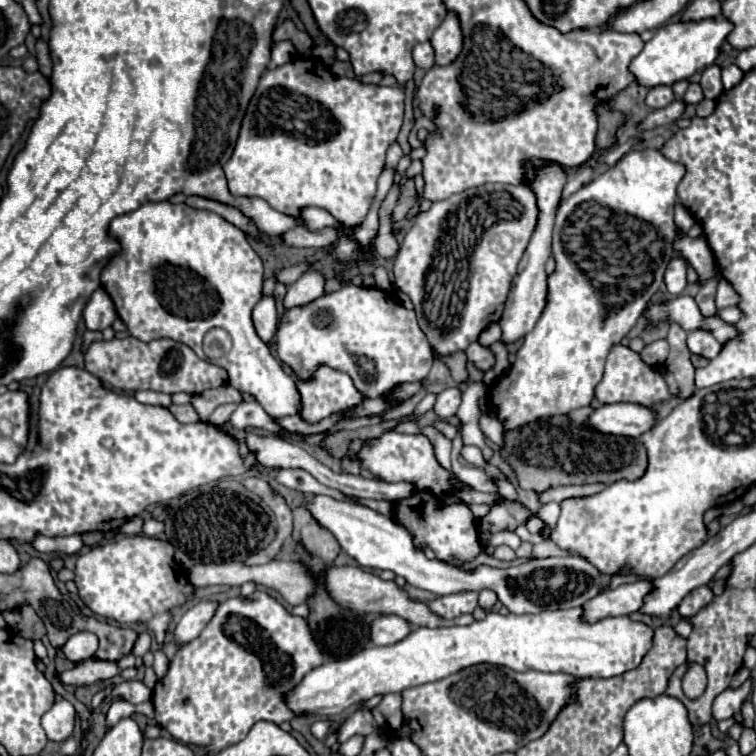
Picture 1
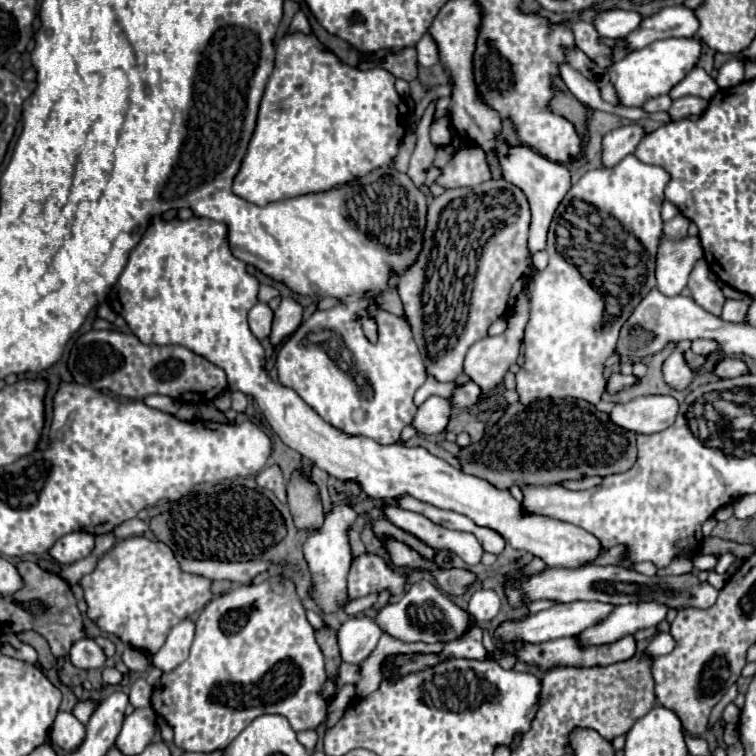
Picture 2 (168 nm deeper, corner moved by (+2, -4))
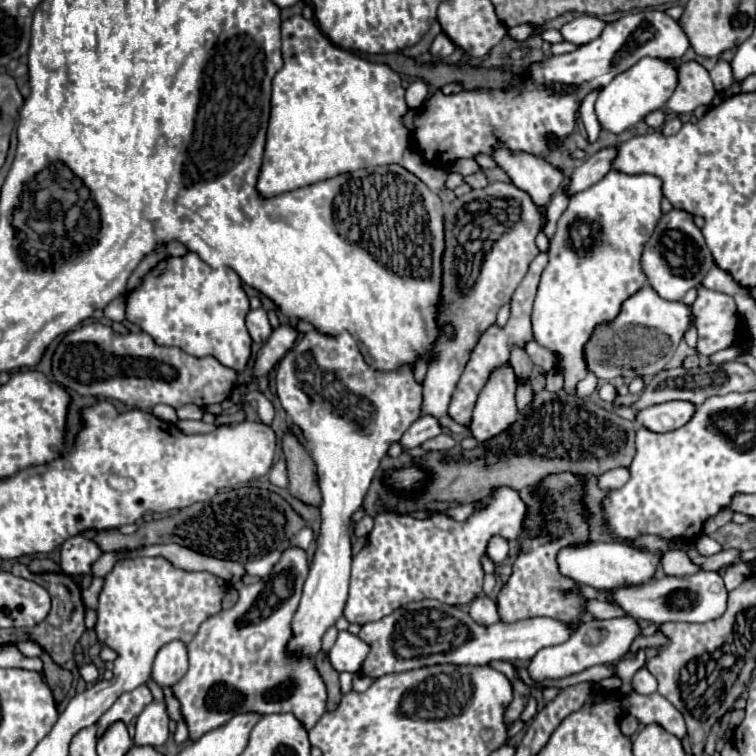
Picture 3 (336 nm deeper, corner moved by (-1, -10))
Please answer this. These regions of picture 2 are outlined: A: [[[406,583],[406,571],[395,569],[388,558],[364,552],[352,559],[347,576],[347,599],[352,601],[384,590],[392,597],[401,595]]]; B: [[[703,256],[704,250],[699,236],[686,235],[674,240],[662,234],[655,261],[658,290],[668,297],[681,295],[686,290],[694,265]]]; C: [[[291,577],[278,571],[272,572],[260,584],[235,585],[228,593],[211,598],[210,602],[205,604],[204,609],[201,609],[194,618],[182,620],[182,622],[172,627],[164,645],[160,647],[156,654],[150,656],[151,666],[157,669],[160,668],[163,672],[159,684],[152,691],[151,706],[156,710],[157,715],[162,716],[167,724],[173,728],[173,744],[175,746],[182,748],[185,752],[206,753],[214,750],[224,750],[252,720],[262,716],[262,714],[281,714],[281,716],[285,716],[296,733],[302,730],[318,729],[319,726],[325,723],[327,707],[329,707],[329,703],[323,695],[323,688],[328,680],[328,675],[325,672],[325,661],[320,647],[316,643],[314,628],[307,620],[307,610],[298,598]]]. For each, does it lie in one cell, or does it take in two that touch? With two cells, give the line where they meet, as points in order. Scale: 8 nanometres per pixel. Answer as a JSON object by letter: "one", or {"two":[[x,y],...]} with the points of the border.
{"A":"one","B":"one","C":{"two":[[194,618],[194,633],[187,656],[171,670],[163,673]]}}

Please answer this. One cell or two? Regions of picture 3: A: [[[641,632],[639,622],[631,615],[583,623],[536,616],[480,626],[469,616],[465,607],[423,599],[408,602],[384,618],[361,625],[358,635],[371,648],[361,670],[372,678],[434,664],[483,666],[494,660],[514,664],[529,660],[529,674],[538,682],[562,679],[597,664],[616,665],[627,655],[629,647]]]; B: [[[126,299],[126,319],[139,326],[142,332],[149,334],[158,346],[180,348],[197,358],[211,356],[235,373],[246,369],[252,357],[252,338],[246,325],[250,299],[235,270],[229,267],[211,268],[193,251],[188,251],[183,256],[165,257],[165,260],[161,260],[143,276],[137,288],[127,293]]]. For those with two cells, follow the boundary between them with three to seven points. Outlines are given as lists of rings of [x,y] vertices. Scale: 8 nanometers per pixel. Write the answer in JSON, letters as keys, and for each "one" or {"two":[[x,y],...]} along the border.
{"A":{"two":[[580,623],[565,641],[543,647],[531,660]]},"B":"one"}

